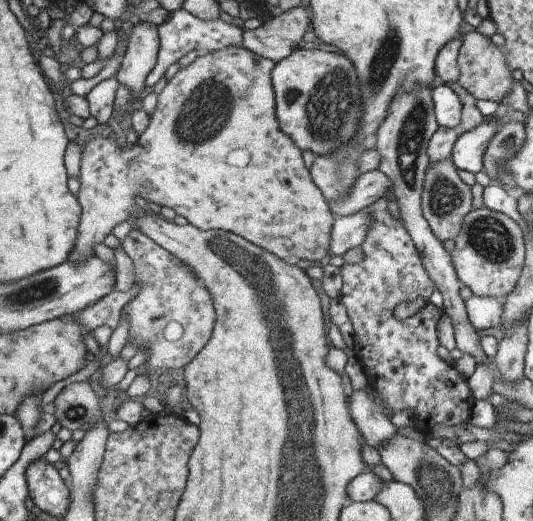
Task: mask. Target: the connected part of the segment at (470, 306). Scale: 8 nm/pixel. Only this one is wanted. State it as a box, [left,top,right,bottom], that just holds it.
[464,294,503,331]

